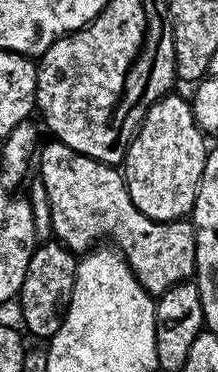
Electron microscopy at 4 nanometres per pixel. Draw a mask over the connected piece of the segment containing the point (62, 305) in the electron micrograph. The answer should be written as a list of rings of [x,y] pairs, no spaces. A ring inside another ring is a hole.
[[[43,242],[36,247],[29,262],[29,270],[25,270],[25,282],[21,282],[21,290],[17,297],[19,312],[23,315],[22,327],[28,333],[31,331],[35,336],[60,335],[61,322],[65,318],[73,294],[76,263],[76,253],[65,244]]]

